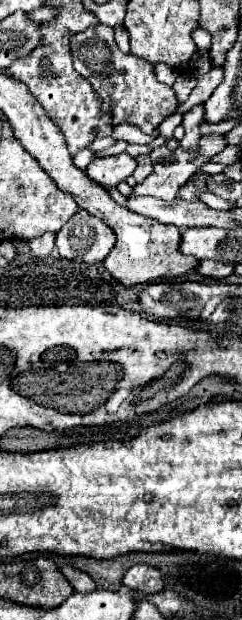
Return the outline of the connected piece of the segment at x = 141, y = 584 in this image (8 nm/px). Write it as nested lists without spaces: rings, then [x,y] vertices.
[[[147,564],[131,566],[123,576],[123,584],[129,586],[131,590],[137,590],[137,592],[145,594],[145,596],[163,590],[161,572],[153,566],[147,566]]]

